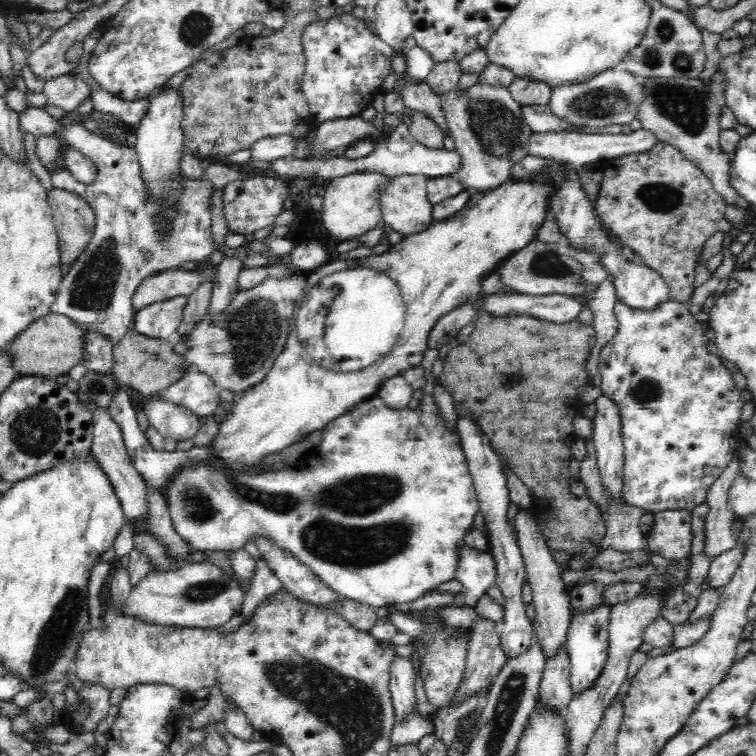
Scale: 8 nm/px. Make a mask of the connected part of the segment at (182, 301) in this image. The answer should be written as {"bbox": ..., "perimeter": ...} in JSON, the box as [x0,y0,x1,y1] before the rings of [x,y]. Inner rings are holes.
{"bbox":[133,296,188,342],"perimeter":[[[184,296],[150,304],[136,311],[133,330],[152,339],[171,342],[181,324],[186,304],[188,298]]]}

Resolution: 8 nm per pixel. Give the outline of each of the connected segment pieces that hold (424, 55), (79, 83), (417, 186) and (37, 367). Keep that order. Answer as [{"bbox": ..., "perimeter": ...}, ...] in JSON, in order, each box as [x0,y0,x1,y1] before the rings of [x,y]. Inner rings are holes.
[{"bbox":[393,46,435,97],"perimeter":[[[421,46],[406,48],[402,52],[404,55],[404,72],[398,76],[393,90],[399,97],[403,93],[401,90],[408,83],[411,85],[420,81],[424,82],[435,65],[430,54]]]},{"bbox":[43,74,91,112],"perimeter":[[[68,74],[46,81],[43,94],[47,104],[54,104],[64,112],[70,112],[78,108],[84,98],[91,96],[91,90],[87,81],[75,74]]]},{"bbox":[380,174,433,237],"perimeter":[[[406,174],[392,178],[381,192],[380,208],[384,224],[403,237],[424,232],[433,223],[433,204],[427,197],[427,180],[422,174]]]},{"bbox":[2,313,85,380],"perimeter":[[[55,313],[44,316],[44,319],[32,321],[8,345],[2,353],[13,364],[18,378],[24,376],[40,376],[44,379],[55,380],[70,373],[77,364],[81,364],[85,353],[85,331],[80,324],[68,317]]]}]

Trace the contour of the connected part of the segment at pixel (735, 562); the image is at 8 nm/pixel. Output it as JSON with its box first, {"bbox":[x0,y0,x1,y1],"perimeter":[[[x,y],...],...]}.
{"bbox":[707,542,749,590],"perimeter":[[[738,542],[734,548],[730,548],[730,550],[726,550],[726,552],[722,552],[722,554],[718,554],[711,559],[707,572],[712,585],[711,588],[721,590],[720,588],[728,584],[735,570],[740,566],[743,554],[748,547],[749,542]]]}

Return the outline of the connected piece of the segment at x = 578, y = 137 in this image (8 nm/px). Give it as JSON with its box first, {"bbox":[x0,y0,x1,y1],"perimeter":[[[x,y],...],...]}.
{"bbox":[528,128,658,168],"perimeter":[[[639,128],[630,133],[619,134],[598,134],[582,133],[578,130],[562,131],[557,133],[534,133],[528,141],[528,154],[541,156],[542,158],[553,158],[558,162],[571,164],[580,168],[588,163],[602,163],[604,160],[611,160],[620,156],[648,152],[658,140],[651,132]]]}

